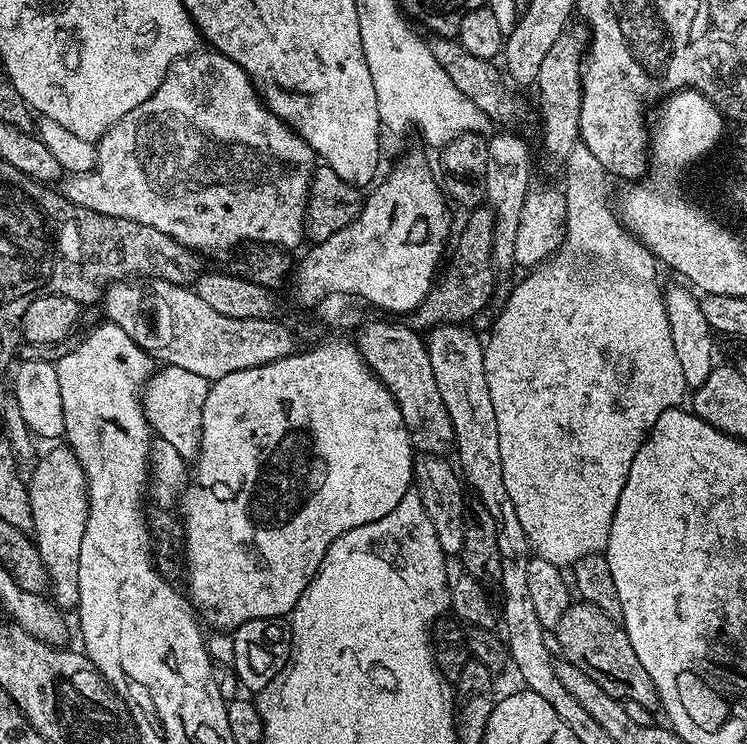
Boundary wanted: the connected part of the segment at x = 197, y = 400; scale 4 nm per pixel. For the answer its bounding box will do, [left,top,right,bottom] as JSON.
[144,365,211,462]

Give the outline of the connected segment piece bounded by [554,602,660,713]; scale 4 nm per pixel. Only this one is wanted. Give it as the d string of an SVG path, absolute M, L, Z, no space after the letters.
M583 602L568 605L566 614L556 623L554 629L556 644L560 647L559 655L569 660L578 670L590 674L606 694L615 700L629 700L646 706L646 710L655 713L660 708L660 695L646 674L646 666L642 666L638 654L634 654L634 646L630 646L630 638L626 634L623 623L611 620L598 606Z

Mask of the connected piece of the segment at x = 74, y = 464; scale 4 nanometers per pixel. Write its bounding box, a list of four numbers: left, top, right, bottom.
[28,446,88,612]

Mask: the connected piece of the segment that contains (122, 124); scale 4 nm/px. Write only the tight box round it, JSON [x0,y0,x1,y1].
[62,50,318,254]

